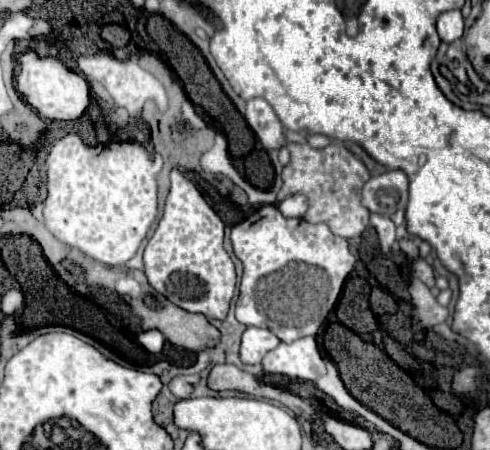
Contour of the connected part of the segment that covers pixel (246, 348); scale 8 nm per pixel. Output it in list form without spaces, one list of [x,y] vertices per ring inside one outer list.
[[[250,326],[242,334],[242,348],[240,348],[240,360],[244,364],[258,364],[262,358],[274,350],[280,344],[280,340],[266,328]]]

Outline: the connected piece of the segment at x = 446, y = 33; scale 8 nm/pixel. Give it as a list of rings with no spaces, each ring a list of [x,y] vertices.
[[[448,10],[448,12],[442,12],[438,16],[438,34],[444,42],[454,42],[458,38],[462,38],[462,30],[464,30],[464,20],[462,20],[462,14],[460,10]]]

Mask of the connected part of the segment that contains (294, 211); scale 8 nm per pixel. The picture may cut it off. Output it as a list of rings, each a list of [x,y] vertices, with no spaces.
[[[292,194],[292,196],[284,198],[282,202],[278,202],[278,210],[286,218],[302,218],[304,212],[308,210],[308,200],[302,194]]]

